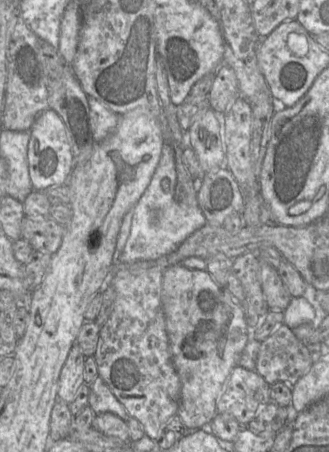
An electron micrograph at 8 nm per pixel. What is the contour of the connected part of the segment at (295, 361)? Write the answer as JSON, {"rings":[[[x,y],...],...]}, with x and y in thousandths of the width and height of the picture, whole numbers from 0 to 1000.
{"rings":[[[857,715],[821,743],[793,754],[778,792],[775,821],[821,852],[863,845],[884,856],[945,812],[945,779],[936,765],[912,757],[884,726]]]}

